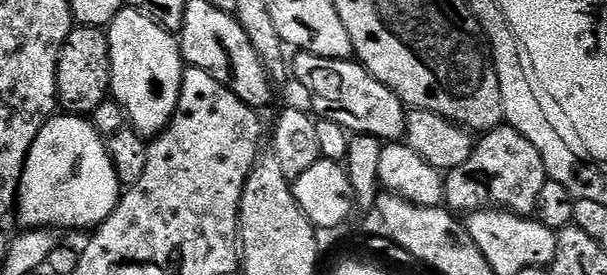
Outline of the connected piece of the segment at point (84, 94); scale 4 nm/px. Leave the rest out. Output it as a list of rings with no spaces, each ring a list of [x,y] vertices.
[[[75,26],[60,50],[58,103],[66,114],[93,114],[110,96],[110,38],[101,27]]]

